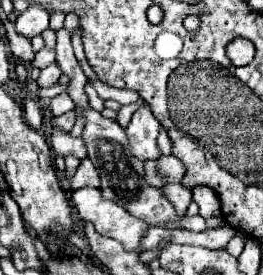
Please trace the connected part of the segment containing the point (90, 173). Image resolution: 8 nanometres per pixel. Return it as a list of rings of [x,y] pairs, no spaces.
[[[89,159],[81,161],[81,165],[75,173],[75,179],[71,181],[70,188],[72,190],[79,189],[79,187],[99,187],[99,175]]]

